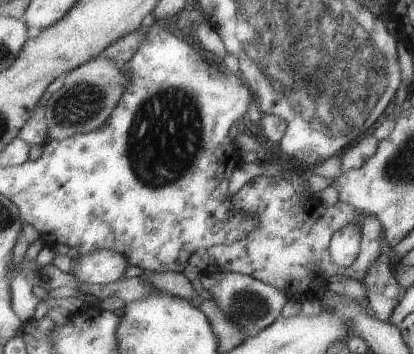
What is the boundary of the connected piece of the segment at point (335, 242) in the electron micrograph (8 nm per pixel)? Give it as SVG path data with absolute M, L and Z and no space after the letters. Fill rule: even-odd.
M343 225L333 232L329 244L331 261L342 268L350 266L355 259L358 242L360 242L360 233L356 225Z

